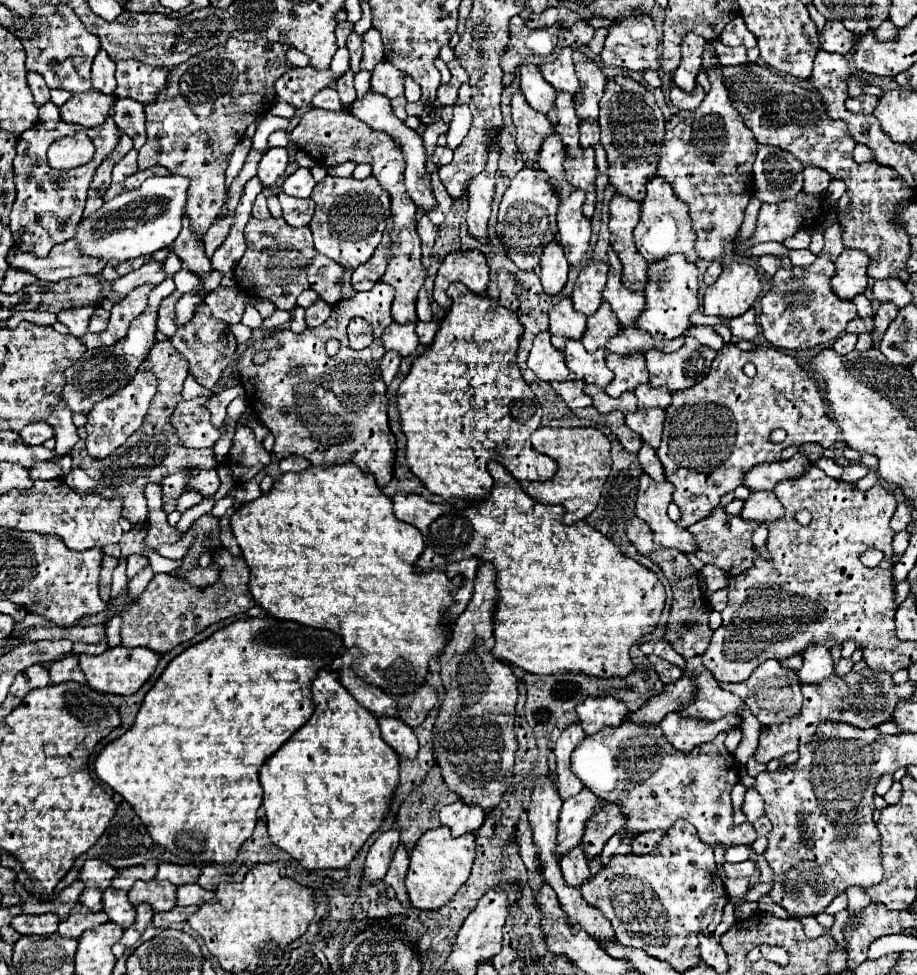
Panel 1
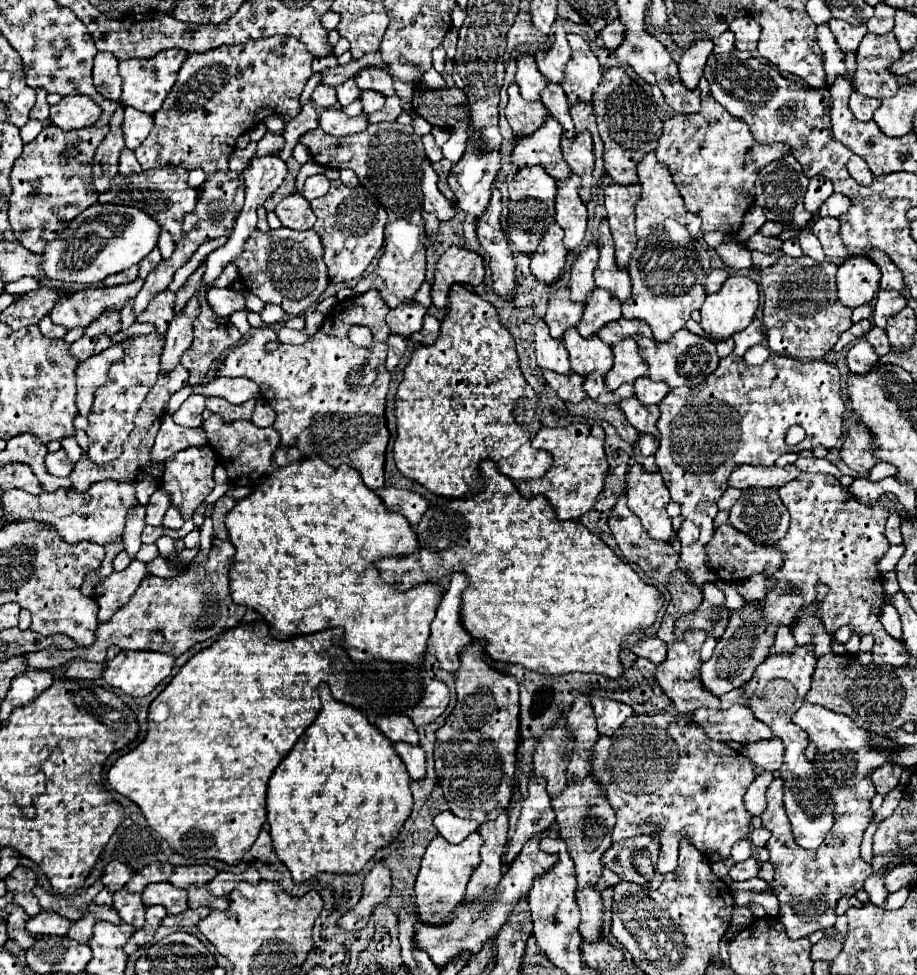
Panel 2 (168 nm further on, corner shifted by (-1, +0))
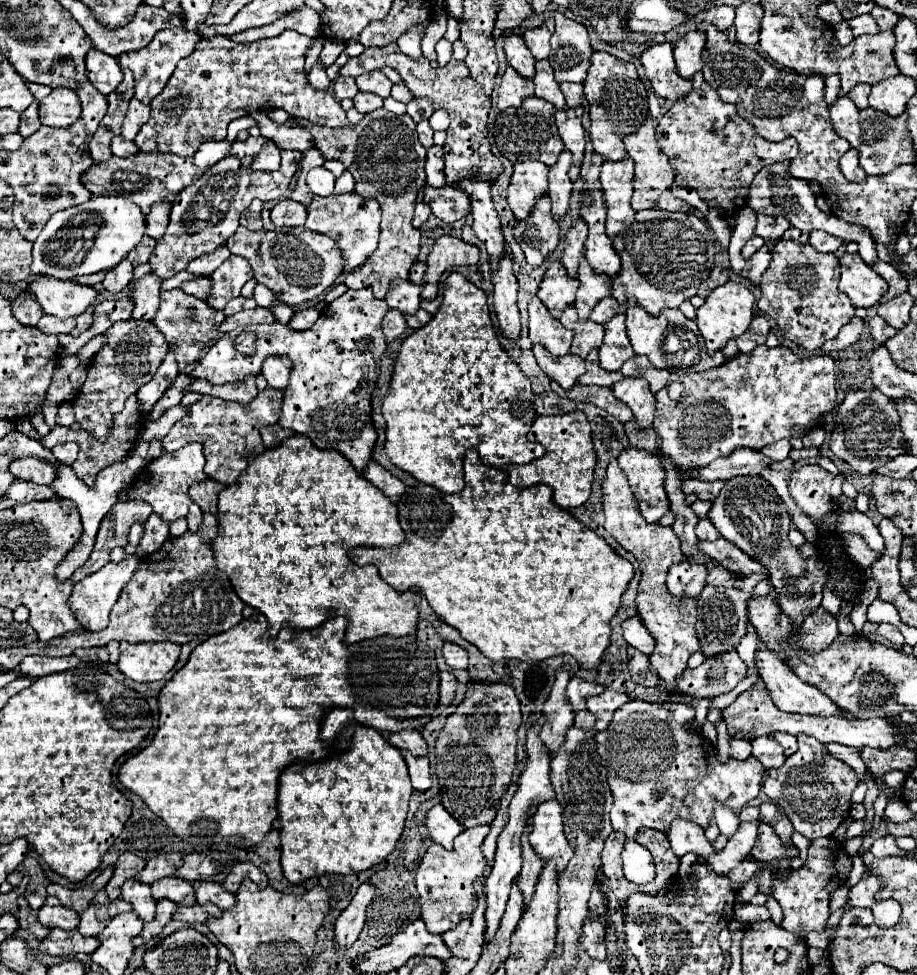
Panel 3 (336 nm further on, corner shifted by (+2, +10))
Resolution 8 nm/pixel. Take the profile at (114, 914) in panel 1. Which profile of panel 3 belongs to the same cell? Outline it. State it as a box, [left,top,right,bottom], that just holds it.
[122,880,156,922]

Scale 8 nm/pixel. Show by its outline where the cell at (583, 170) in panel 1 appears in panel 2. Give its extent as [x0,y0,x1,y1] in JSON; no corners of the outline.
[561,130,593,202]

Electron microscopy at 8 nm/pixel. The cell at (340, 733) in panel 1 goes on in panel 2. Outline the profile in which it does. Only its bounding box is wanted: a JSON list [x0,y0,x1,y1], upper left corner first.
[267,684,413,882]

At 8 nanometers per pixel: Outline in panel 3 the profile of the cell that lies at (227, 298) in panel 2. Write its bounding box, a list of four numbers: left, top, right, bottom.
[182,278,212,300]

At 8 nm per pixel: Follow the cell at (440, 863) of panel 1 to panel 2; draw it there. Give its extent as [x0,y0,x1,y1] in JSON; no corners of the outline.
[415,832,483,926]

